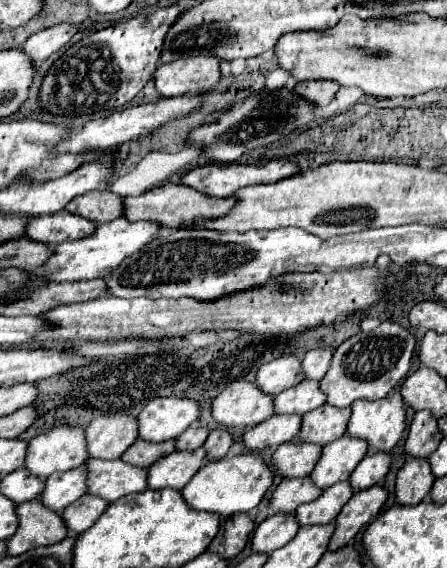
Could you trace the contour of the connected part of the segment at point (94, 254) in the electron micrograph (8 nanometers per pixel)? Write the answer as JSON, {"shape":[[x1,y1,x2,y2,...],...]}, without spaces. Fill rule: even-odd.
{"shape":[[119,217,108,223,98,225,94,235,78,241,68,241,58,247,54,247,54,255,44,265,44,273,50,281,82,281,82,279,106,279,112,269,118,269,120,263,132,253,138,253,148,245,148,241,154,241,162,231,160,223,154,221,128,221,126,217]]}

